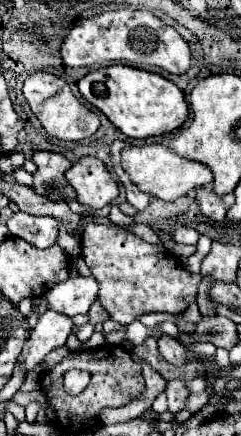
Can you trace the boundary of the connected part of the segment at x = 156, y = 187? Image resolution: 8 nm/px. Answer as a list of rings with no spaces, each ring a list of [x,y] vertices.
[[[155,143],[155,145],[141,145],[141,147],[125,147],[121,151],[121,165],[129,173],[131,181],[145,193],[163,199],[163,201],[175,201],[181,195],[191,193],[197,187],[207,187],[213,183],[213,173],[207,165],[199,161],[191,161],[185,157],[179,157],[173,149],[167,145]]]

